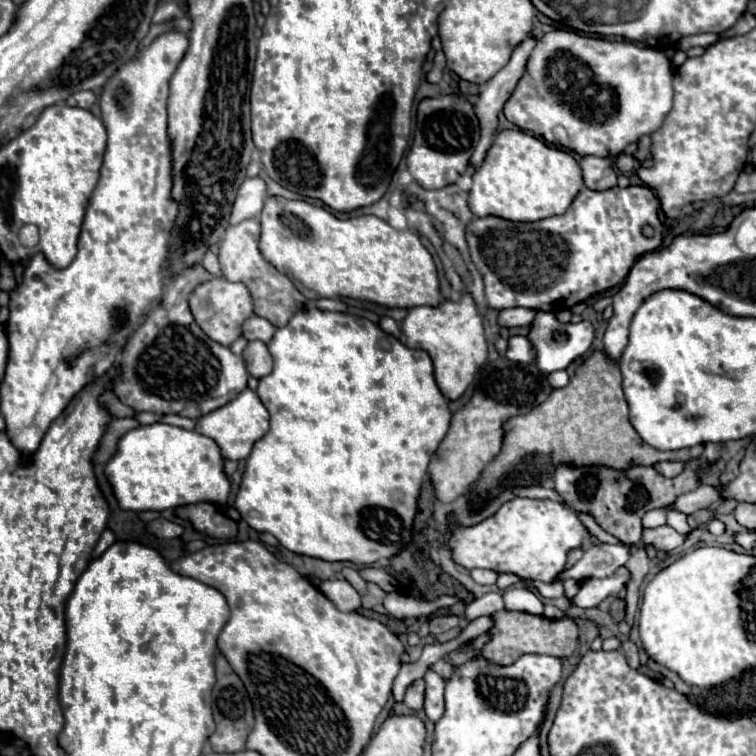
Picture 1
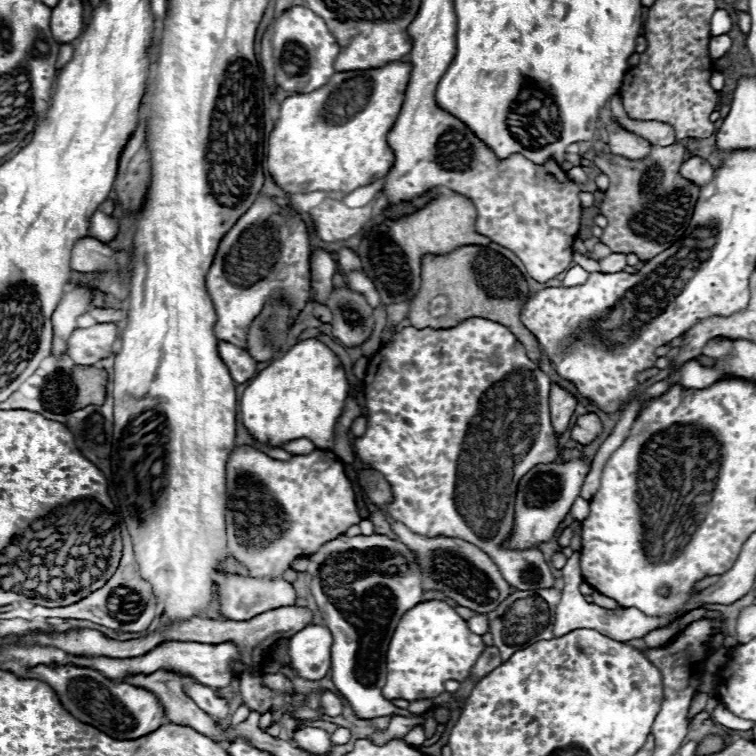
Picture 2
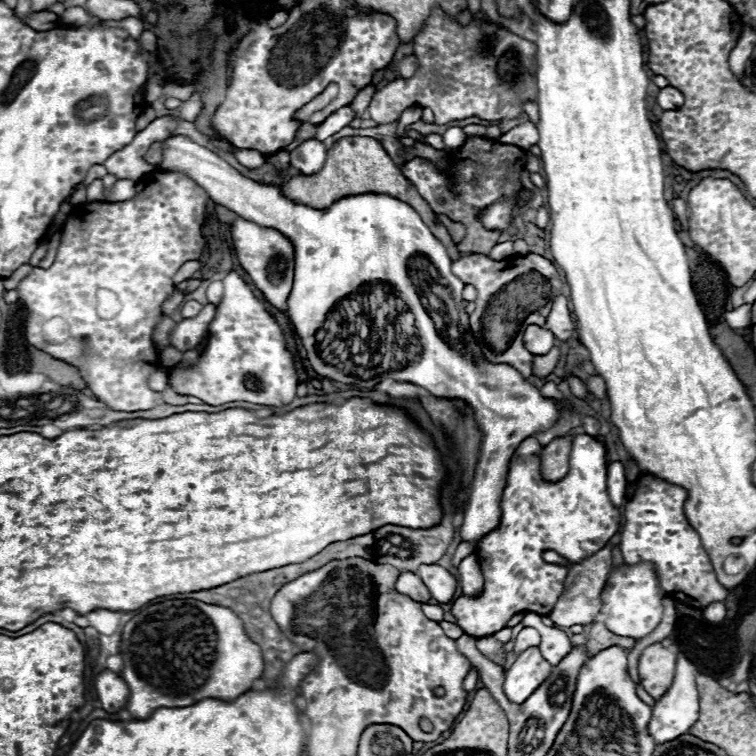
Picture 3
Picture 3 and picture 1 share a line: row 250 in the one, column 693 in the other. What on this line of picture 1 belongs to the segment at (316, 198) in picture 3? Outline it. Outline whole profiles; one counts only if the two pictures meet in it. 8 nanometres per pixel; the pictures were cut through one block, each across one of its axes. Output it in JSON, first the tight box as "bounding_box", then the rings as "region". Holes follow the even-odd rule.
{"bounding_box":[466,352,704,512],"region":[[[594,352],[590,358],[582,362],[582,366],[576,368],[574,378],[564,388],[556,388],[550,392],[550,396],[532,408],[524,416],[516,416],[506,420],[504,426],[504,442],[498,452],[498,456],[486,464],[476,482],[470,486],[466,498],[472,512],[480,512],[480,508],[494,496],[498,496],[504,490],[514,490],[522,486],[534,486],[542,484],[546,478],[552,478],[554,468],[558,464],[574,464],[574,466],[608,466],[614,470],[626,470],[632,466],[654,466],[656,462],[664,460],[678,460],[688,462],[698,458],[704,452],[704,446],[698,444],[694,448],[682,448],[678,452],[660,452],[656,448],[650,448],[646,442],[640,440],[636,430],[632,430],[632,424],[628,420],[628,404],[622,394],[622,376],[618,370],[618,364],[608,360],[604,352]]]}

